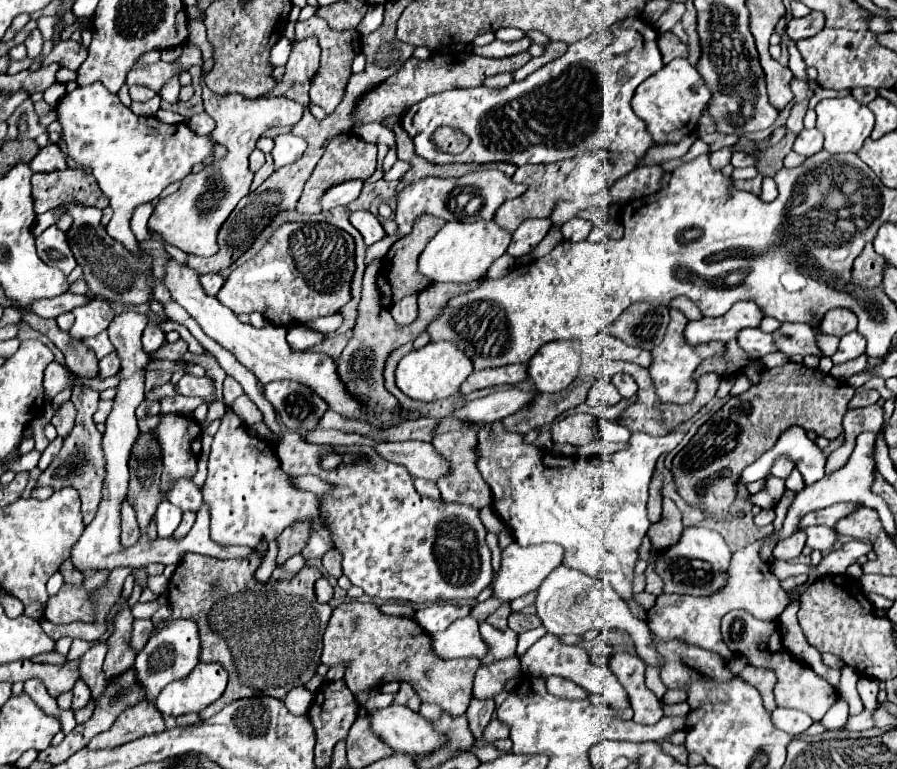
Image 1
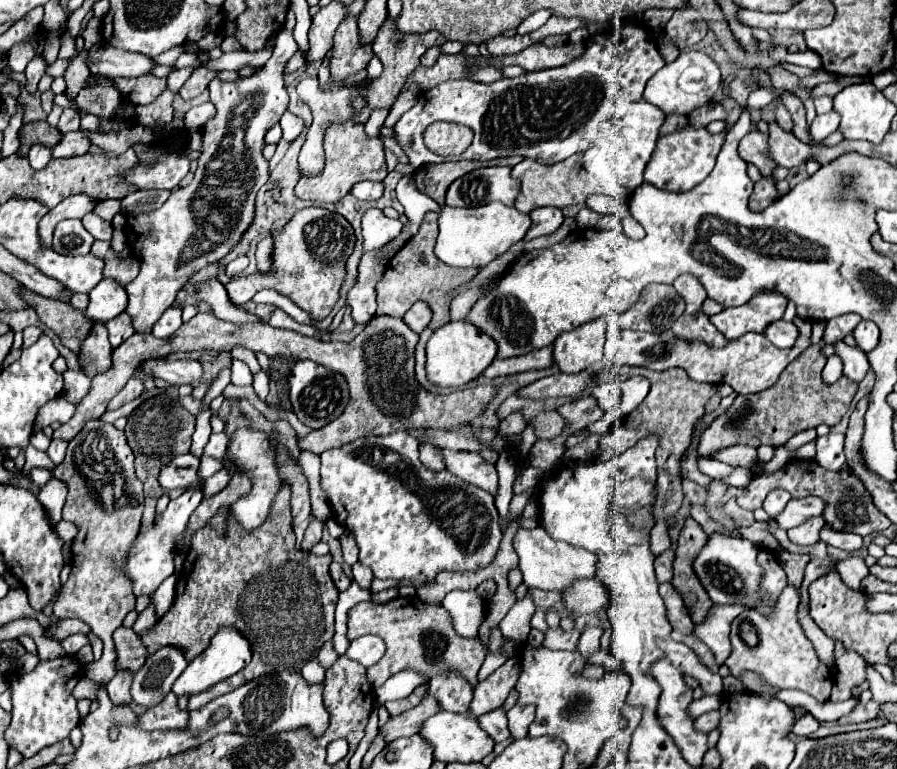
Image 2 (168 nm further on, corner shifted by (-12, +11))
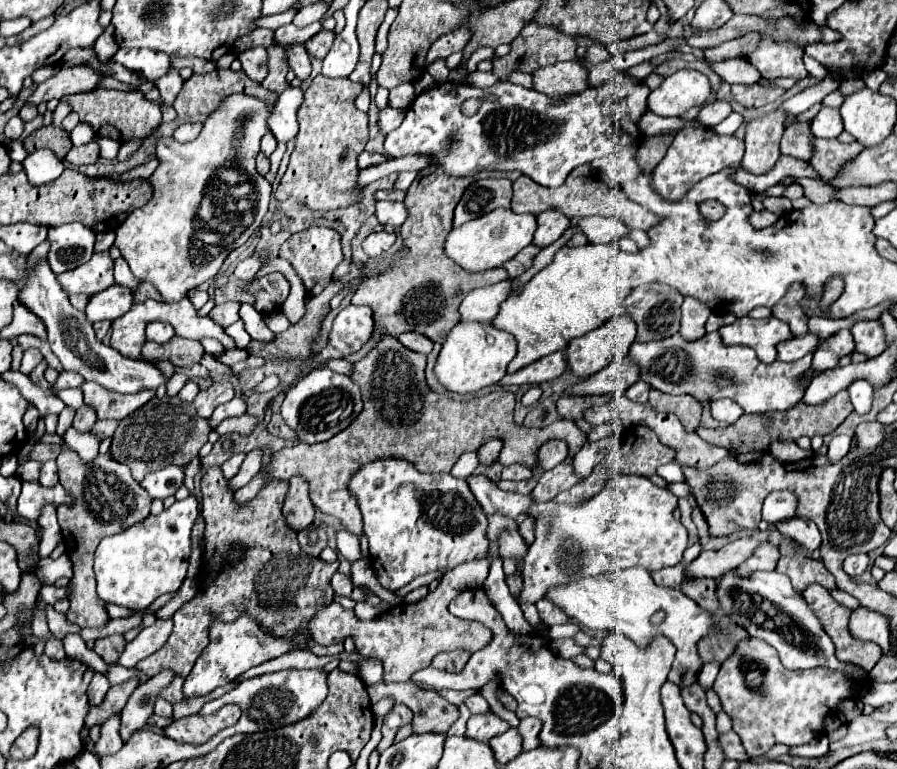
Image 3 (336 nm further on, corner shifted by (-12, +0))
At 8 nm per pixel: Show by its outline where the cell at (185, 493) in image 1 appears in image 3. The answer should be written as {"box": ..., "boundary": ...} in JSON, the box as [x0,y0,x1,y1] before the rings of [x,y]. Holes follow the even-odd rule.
{"box":[140,465,184,499],"boundary":[[[174,465],[160,469],[156,473],[150,473],[150,475],[146,475],[144,481],[140,481],[140,485],[154,499],[172,497],[182,487],[182,483],[184,483],[184,471],[182,471],[182,467],[174,467]]]}

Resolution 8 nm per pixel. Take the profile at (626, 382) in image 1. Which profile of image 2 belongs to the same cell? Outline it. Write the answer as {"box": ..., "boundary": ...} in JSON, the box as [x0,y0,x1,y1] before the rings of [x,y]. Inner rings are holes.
{"box":[620,376,650,416],"boundary":[[[634,376],[634,378],[620,382],[620,390],[622,390],[620,410],[624,412],[624,416],[628,416],[646,398],[646,394],[650,390],[650,382],[644,376]]]}

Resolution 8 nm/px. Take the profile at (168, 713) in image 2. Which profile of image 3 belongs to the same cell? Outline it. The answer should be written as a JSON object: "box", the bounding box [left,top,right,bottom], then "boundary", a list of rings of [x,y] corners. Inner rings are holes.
{"box":[164,705,240,745],"boundary":[[[226,705],[220,711],[202,717],[202,715],[190,715],[178,721],[172,721],[168,727],[164,727],[164,735],[178,741],[178,743],[192,743],[202,745],[208,739],[212,739],[218,731],[234,725],[240,717],[240,707]]]}

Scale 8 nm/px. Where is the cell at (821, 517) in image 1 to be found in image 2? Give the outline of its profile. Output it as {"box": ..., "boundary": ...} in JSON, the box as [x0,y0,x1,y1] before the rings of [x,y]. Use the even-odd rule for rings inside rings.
{"box":[774,496,824,530],"boundary":[[[806,496],[800,500],[792,498],[774,520],[776,520],[778,528],[790,530],[790,528],[802,524],[802,520],[808,520],[810,516],[822,516],[822,508],[824,508],[824,504],[816,496]]]}

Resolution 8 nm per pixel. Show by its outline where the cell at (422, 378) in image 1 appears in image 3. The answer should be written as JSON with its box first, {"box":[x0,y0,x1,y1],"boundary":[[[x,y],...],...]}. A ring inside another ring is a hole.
{"box":[434,323,516,393],"boundary":[[[458,323],[446,337],[434,365],[434,375],[452,393],[474,393],[498,383],[506,375],[508,363],[516,355],[516,341],[510,333],[490,323]]]}

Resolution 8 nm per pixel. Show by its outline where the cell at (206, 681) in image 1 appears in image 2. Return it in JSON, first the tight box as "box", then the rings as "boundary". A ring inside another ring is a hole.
{"box":[172,628,252,696],"boundary":[[[220,628],[216,632],[216,636],[210,640],[208,648],[186,666],[186,670],[182,672],[182,676],[174,682],[172,692],[176,696],[192,696],[192,694],[204,692],[206,688],[214,686],[216,682],[220,682],[220,680],[224,680],[224,678],[234,676],[236,672],[240,672],[246,666],[246,660],[252,660],[250,642],[236,628]]]}

